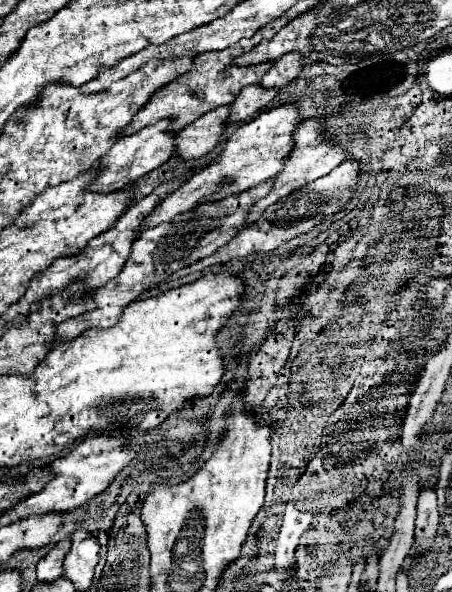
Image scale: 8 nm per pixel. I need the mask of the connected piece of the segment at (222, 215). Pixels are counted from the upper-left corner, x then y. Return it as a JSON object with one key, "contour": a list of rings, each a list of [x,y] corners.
{"contour":[[[264,181],[262,185],[256,185],[244,193],[236,193],[236,195],[230,195],[222,201],[214,201],[208,205],[198,205],[196,209],[190,209],[188,213],[178,215],[172,221],[166,221],[166,223],[156,225],[154,229],[148,229],[146,233],[142,233],[134,241],[132,251],[130,251],[122,271],[114,279],[110,279],[104,287],[90,291],[90,299],[94,301],[96,307],[78,317],[72,317],[64,323],[58,323],[56,341],[58,343],[70,341],[92,327],[114,325],[114,321],[118,319],[118,313],[122,313],[122,309],[126,305],[136,301],[142,291],[164,281],[170,273],[184,269],[186,265],[192,265],[194,261],[214,253],[214,249],[222,247],[230,237],[234,237],[234,233],[238,233],[246,225],[246,213],[250,211],[254,201],[262,199],[270,191],[270,185],[272,185],[272,181]]]}

